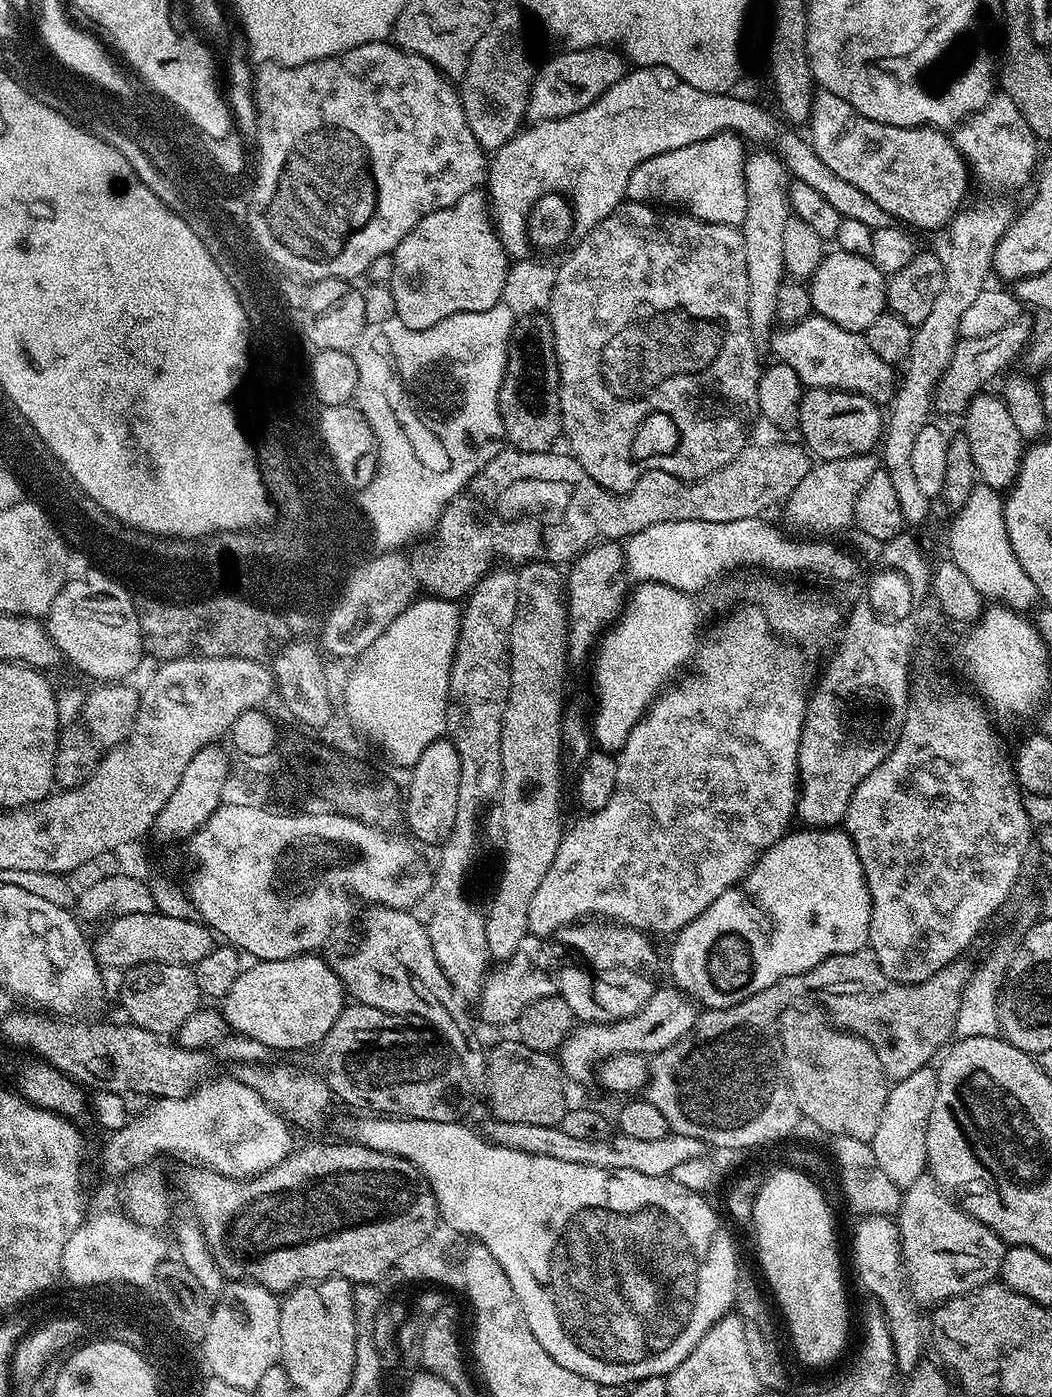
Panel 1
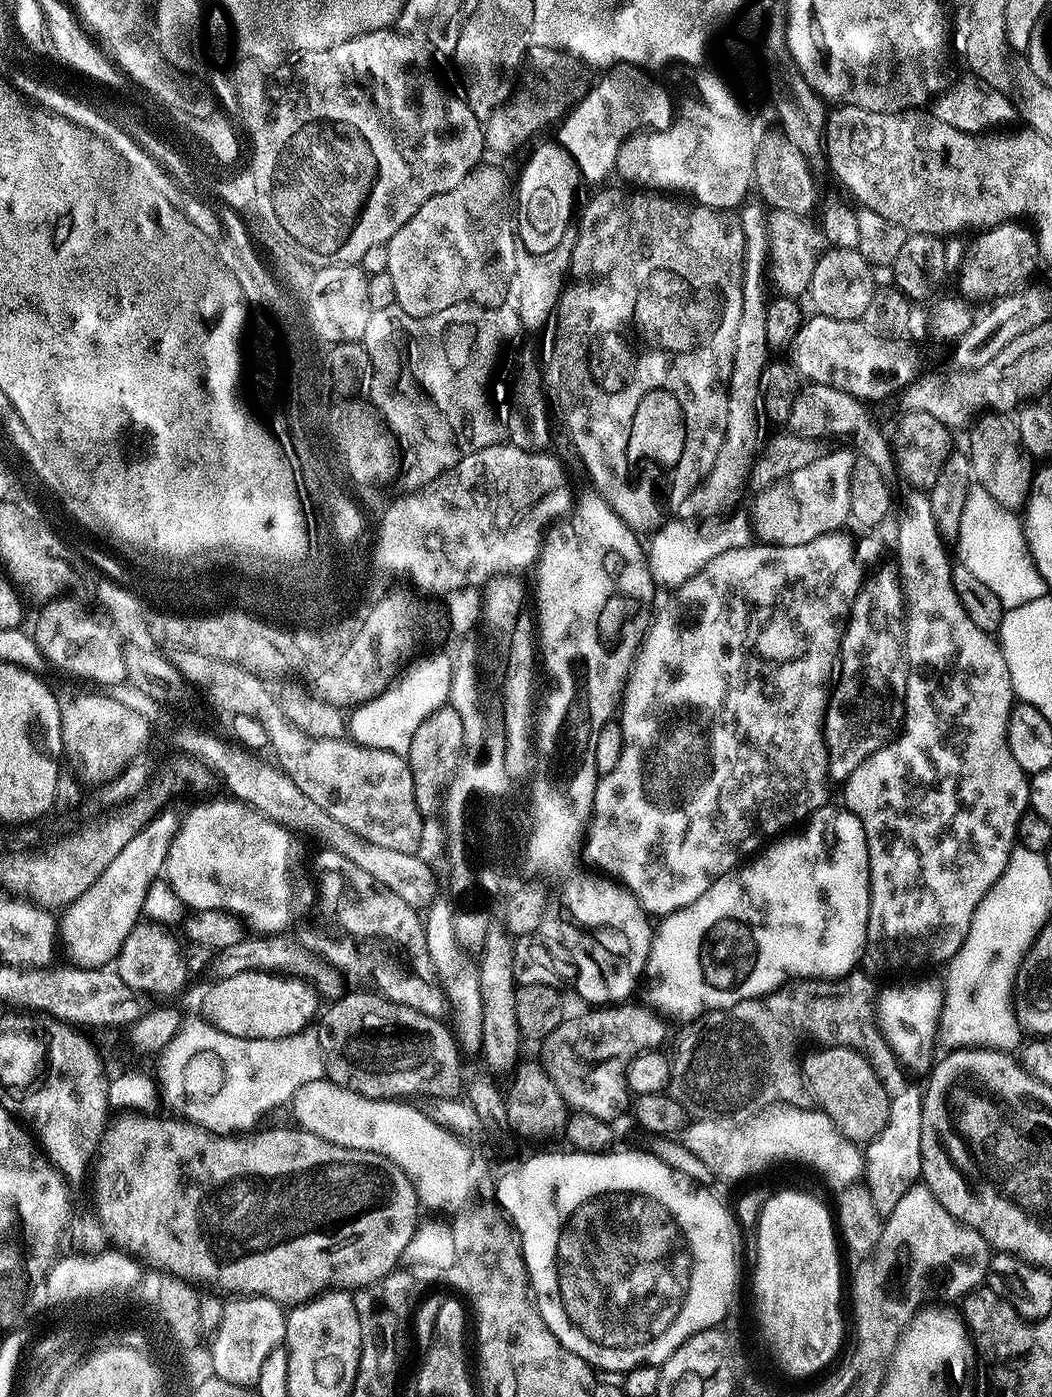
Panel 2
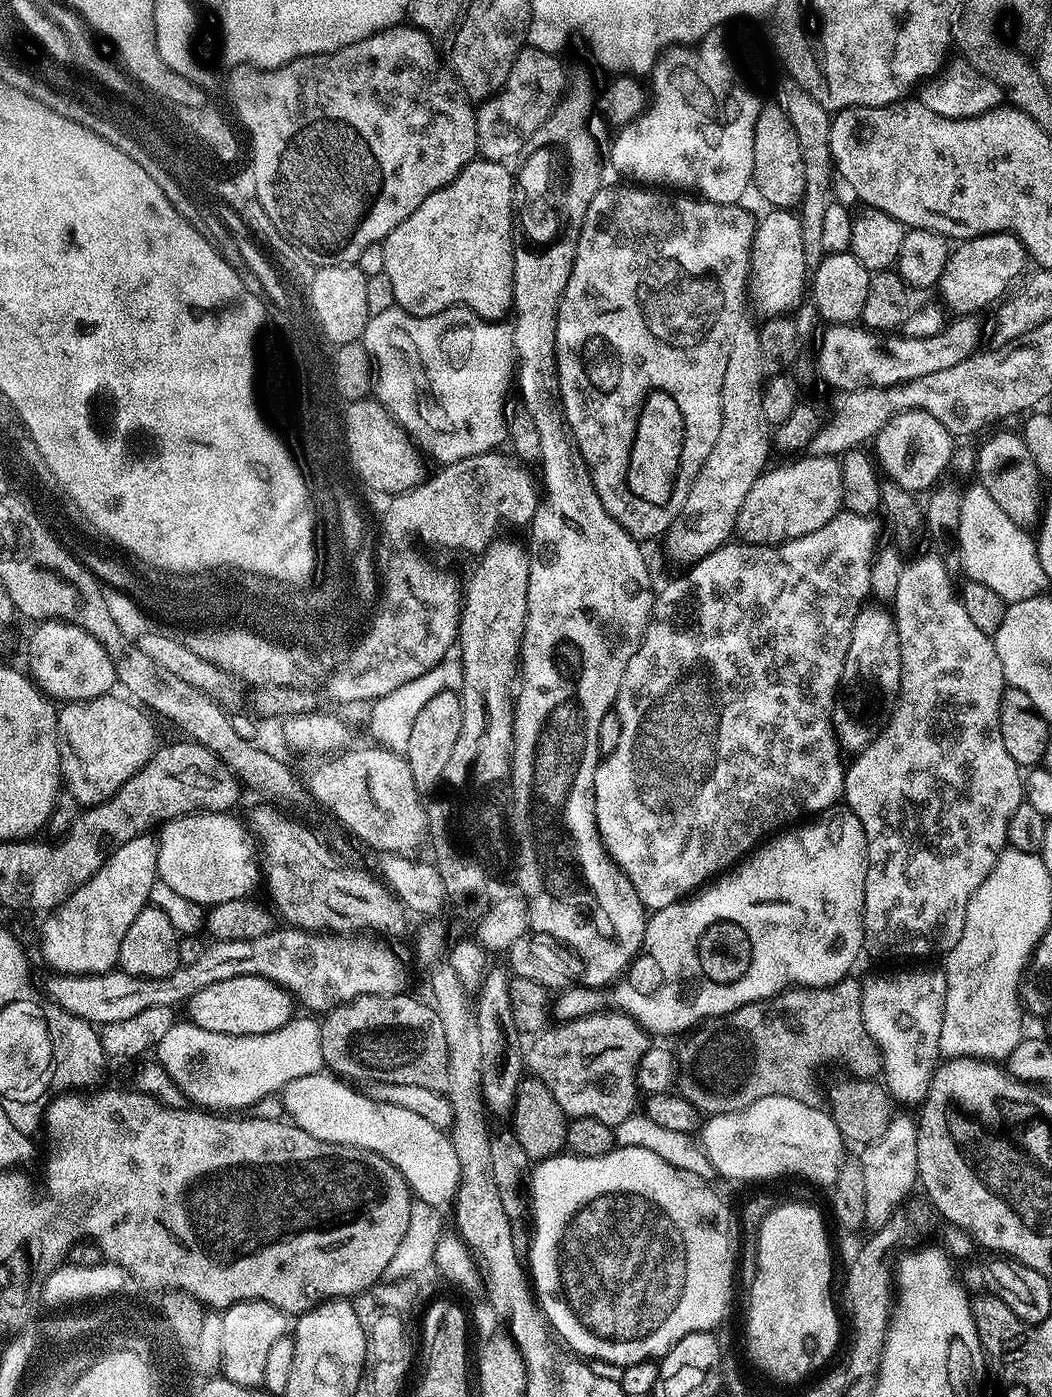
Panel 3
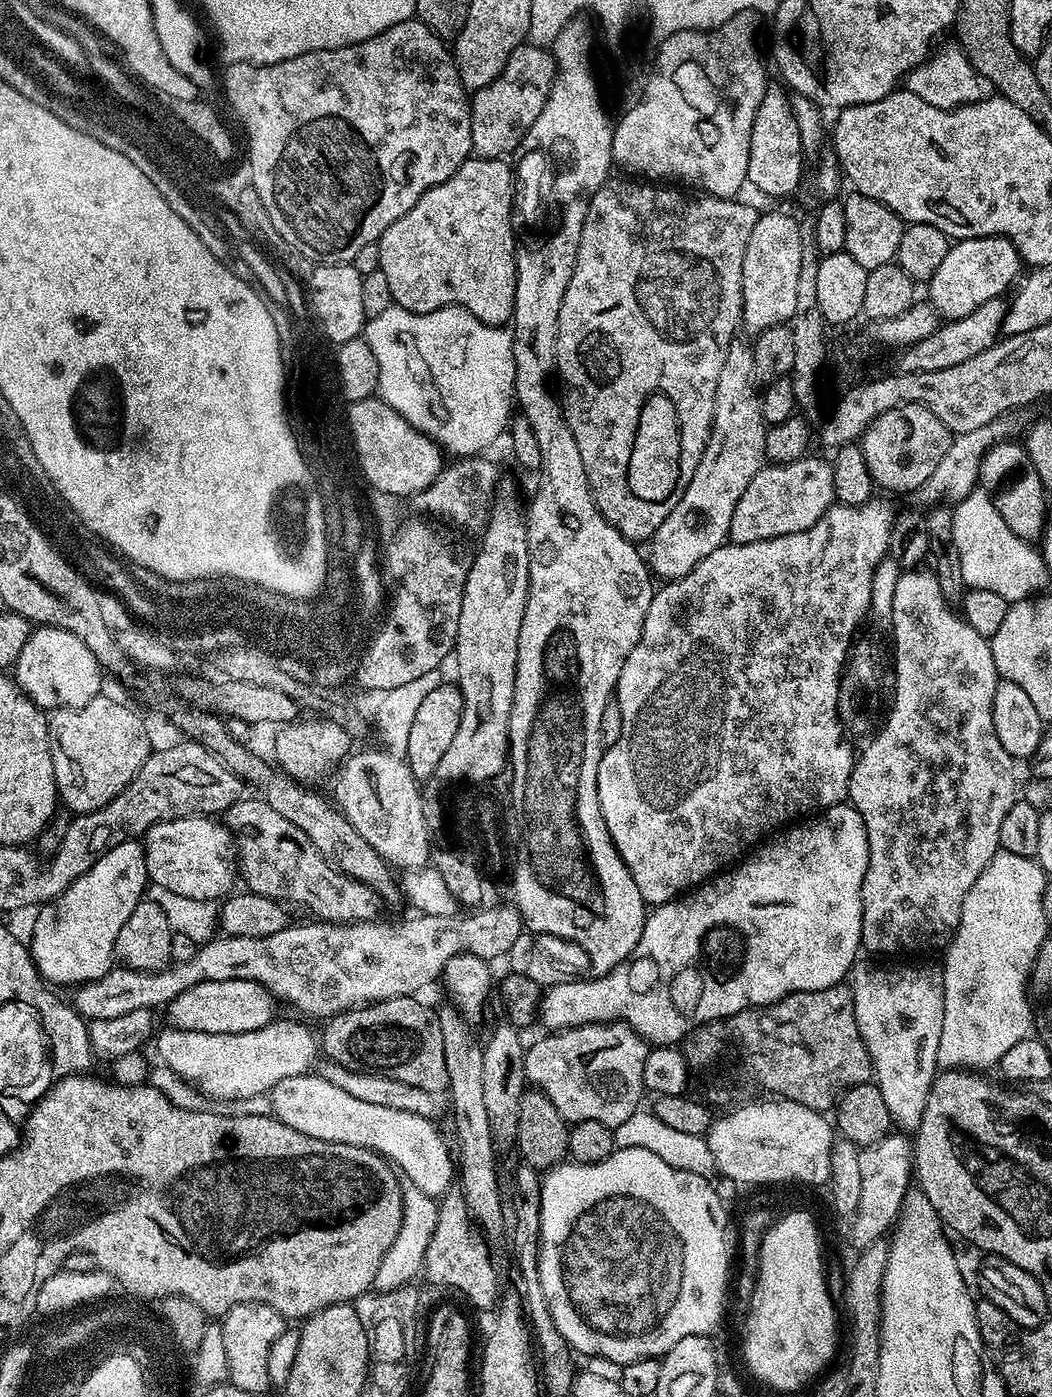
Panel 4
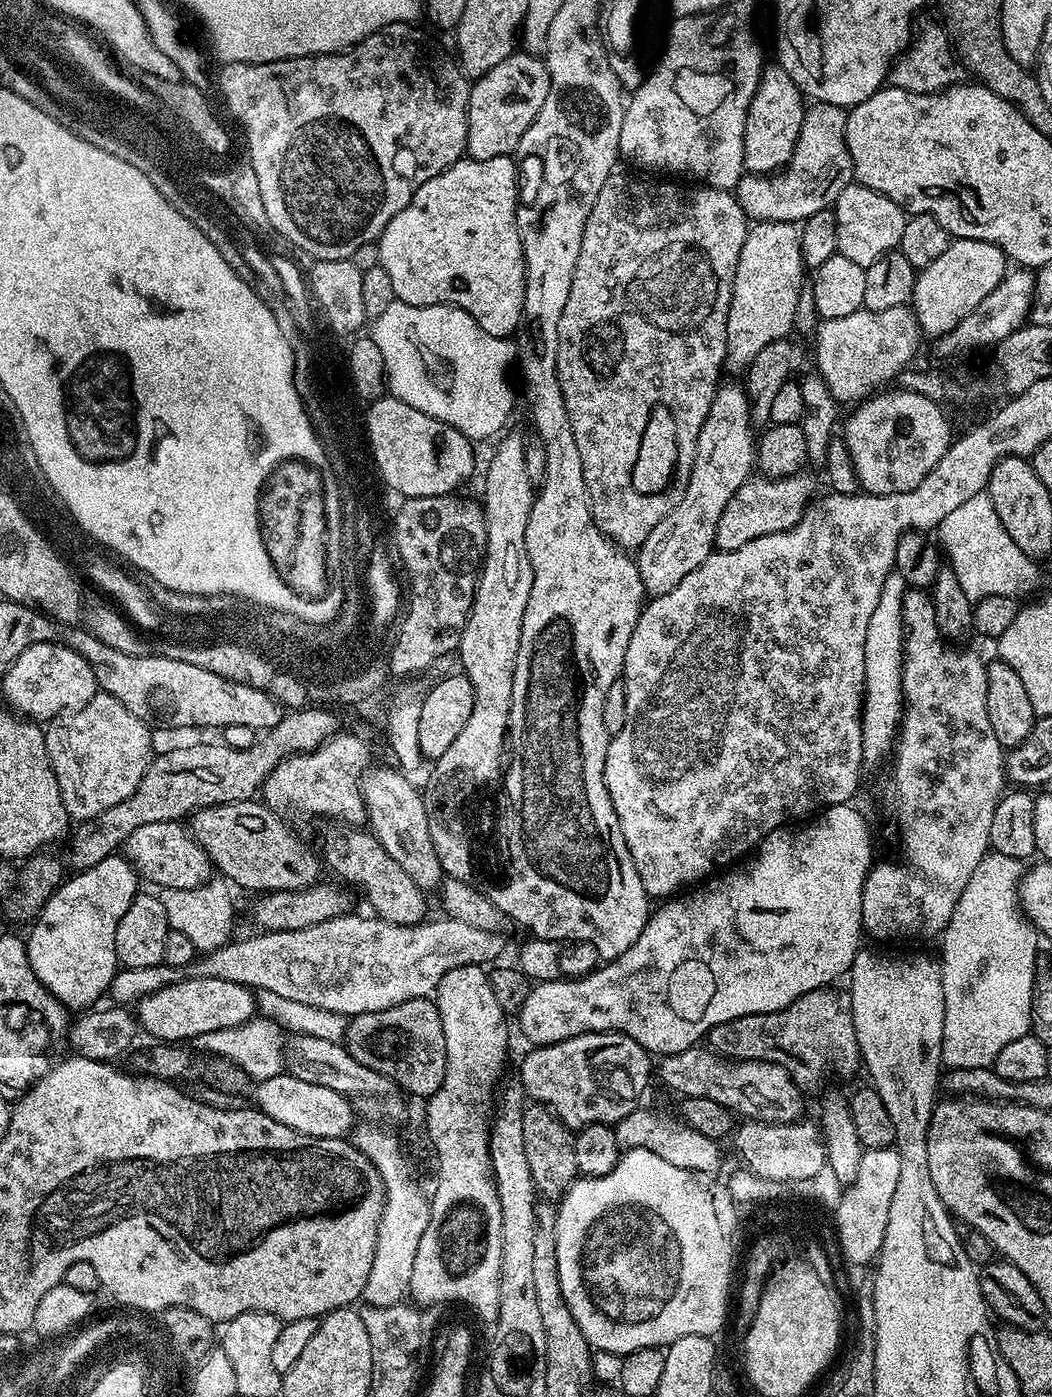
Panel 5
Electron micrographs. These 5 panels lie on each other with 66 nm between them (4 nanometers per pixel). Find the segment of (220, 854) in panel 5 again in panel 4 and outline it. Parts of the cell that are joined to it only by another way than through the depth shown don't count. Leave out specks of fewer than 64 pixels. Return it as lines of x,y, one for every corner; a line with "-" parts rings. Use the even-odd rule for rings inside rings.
241,798
228,807
227,812
223,813
223,823
234,837
235,847
238,849
238,872
246,883
247,891
265,896
271,900
279,900
285,906
297,904
300,908
308,908
309,917
315,918
320,922
329,924
362,924
372,922
377,919
376,916
382,909
382,901
375,892
372,892
368,886
345,876
339,868
328,864
322,854
310,842
308,835
294,822
282,818
274,806
270,806
263,798
256,800
247,800

